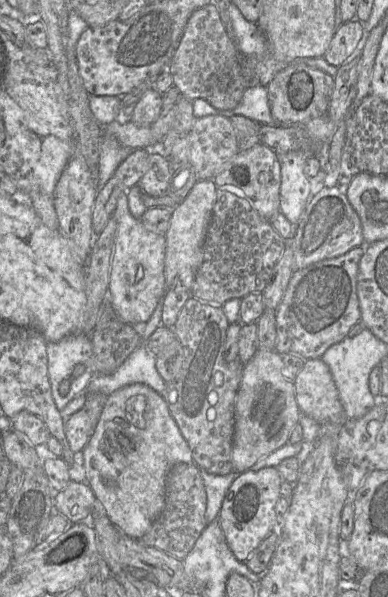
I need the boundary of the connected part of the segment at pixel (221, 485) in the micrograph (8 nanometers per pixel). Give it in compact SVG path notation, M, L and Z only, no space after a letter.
M200 470L206 495L207 505L205 519L207 525L219 518L221 506L226 496L228 489L233 481L239 476L240 473L232 471L231 473L221 476L210 474L204 470Z

